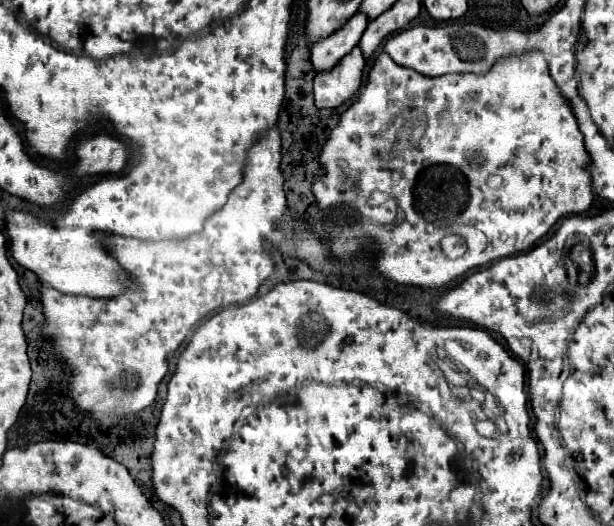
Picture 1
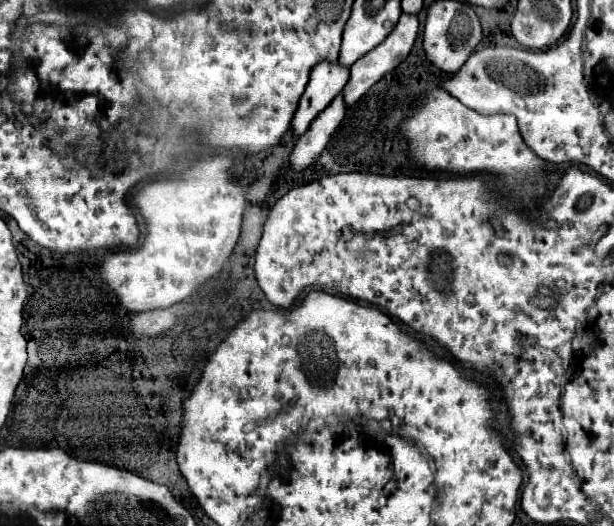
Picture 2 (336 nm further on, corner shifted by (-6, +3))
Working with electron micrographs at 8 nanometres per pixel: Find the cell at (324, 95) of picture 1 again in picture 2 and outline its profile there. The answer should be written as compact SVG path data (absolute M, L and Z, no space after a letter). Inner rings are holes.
M338 93L334 97L334 101L310 123L308 131L302 137L298 137L298 141L294 145L294 151L290 155L292 167L296 171L306 169L308 165L312 165L320 157L320 153L324 151L330 135L334 133L334 129L344 119L344 113L346 113L344 95Z

